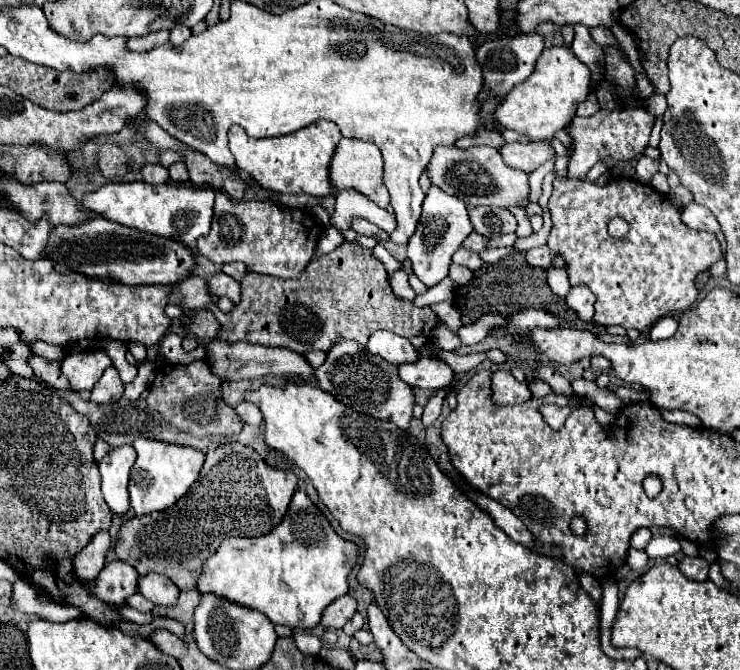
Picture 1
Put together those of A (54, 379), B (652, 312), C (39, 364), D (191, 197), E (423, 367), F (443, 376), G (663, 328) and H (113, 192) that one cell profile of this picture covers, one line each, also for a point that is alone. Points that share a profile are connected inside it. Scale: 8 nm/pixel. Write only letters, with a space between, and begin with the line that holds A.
A C
B
D H
E F
G

